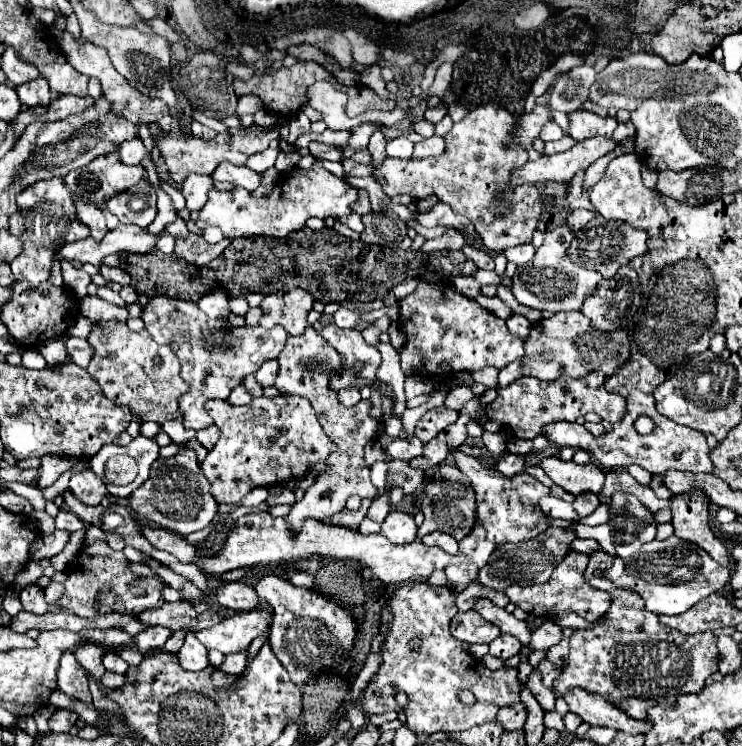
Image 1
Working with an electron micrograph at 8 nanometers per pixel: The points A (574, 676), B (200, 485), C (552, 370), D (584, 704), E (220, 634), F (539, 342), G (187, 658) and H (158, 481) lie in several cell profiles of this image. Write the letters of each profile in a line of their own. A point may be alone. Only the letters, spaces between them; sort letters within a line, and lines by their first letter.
A
B H
C F
D
E
G

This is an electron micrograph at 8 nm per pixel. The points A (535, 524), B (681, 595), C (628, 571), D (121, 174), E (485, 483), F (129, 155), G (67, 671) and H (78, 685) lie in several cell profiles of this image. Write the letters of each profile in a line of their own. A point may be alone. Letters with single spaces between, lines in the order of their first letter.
A E
B C
D
F
G H

